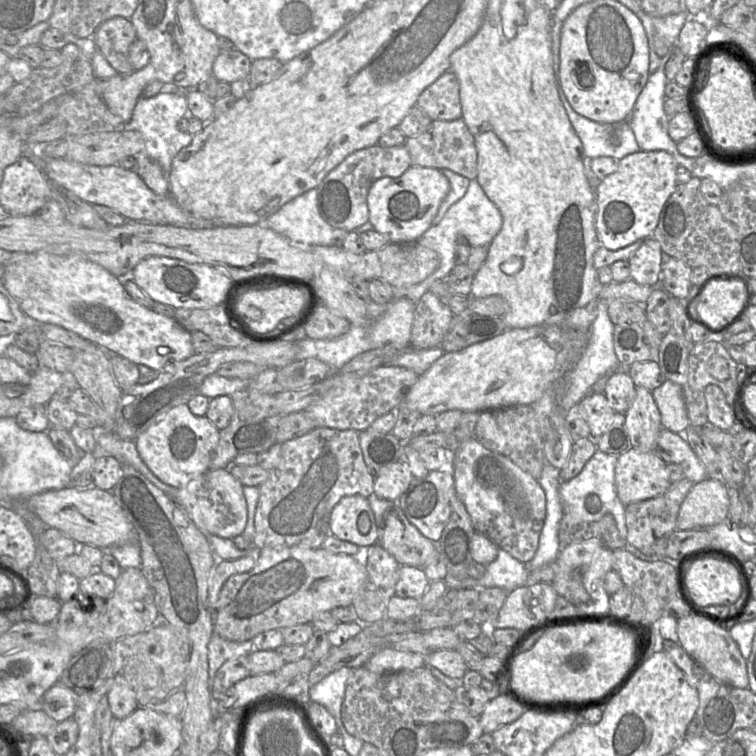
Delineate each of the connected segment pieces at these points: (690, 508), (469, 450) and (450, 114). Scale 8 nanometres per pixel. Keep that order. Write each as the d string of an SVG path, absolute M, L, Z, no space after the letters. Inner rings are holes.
M718 476L695 483L682 502L676 529L709 528L727 519L729 487Z
M468 437L455 451L453 477L457 496L465 505L475 530L520 562L531 561L546 517L546 497L539 482L508 457L487 449L475 437Z
M451 70L442 74L420 94L416 106L432 121L460 119L462 107L456 75Z

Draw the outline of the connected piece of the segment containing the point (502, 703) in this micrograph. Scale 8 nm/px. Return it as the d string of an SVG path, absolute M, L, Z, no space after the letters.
M497 695L486 704L479 720L484 733L491 734L501 726L516 721L524 712L525 709L514 700Z

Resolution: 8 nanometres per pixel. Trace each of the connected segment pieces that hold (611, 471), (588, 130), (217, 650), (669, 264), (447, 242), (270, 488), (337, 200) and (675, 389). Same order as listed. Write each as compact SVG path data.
M597 449L577 476L561 482L559 493L563 515L570 515L578 522L590 523L599 521L606 514L611 514L621 539L627 539L626 506L618 498L615 485L617 458L618 455L606 454Z
M560 57L554 58L555 85L569 121L582 142L584 156L593 159L600 156L613 157L617 160L640 151L634 133L628 121L617 123L598 123L577 112L570 106L560 83Z
M213 633L208 644L209 689L212 691L213 681L218 669L229 659L249 655L254 650L252 640L231 641Z
M663 252L661 287L672 297L686 300L691 287L692 268Z
M441 169L441 172L449 180L449 193L441 202L432 226L416 241L434 250L439 255L440 264L422 282L404 287L393 287L394 298L406 297L414 304L418 303L420 298L429 291L435 281L442 280L456 266L465 264L474 248L489 246L503 223L499 209L487 197L477 179L469 180L448 169Z
M318 427L281 444L282 459L277 467L268 470L268 479L259 486L259 499L255 514L255 549L306 547L320 548L330 534L330 514L344 496L361 495L368 498L374 493L375 477L370 473L362 454L359 432Z
M376 144L351 153L316 187L320 215L334 229L355 231L369 220L367 195L372 183L382 177L398 178L410 166L410 155L404 144L394 147Z
M666 380L652 390L652 395L660 411L662 429L684 434L690 421L682 386Z

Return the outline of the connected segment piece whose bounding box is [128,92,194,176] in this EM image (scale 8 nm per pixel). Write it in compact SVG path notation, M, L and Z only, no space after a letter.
M160 92L149 98L141 96L128 123L129 128L139 131L145 139L145 148L141 152L143 157L157 161L167 176L174 157L193 140L194 135L182 132L178 127L180 119L186 114L188 114L188 102L185 93Z

